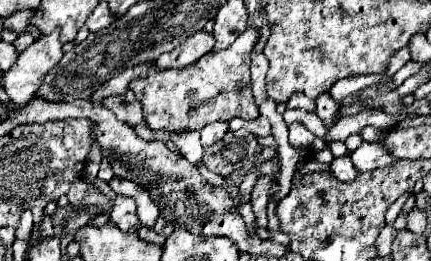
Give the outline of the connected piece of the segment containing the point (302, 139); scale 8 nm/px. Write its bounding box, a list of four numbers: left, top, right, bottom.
[290,123,326,151]

